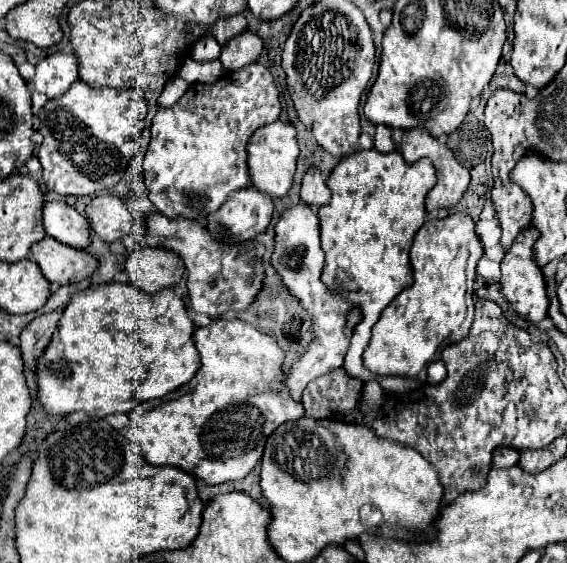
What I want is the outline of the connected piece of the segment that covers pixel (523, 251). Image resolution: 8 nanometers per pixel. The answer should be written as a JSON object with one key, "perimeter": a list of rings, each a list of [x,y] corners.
{"perimeter":[[[532,225],[516,237],[514,245],[502,259],[502,277],[500,277],[504,297],[510,301],[510,305],[522,319],[532,321],[532,323],[540,323],[548,315],[548,303],[550,303],[542,269],[534,263],[534,255],[532,255],[536,239],[538,239],[538,231]]]}

